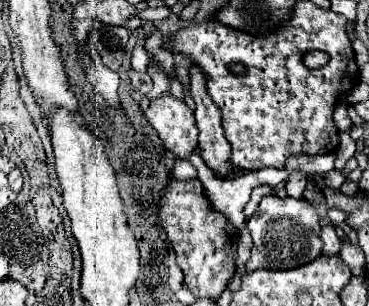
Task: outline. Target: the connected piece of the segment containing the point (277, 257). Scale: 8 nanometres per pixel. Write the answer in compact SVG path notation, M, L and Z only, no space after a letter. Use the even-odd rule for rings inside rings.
M265 195L255 213L257 215L245 223L253 239L251 257L245 263L247 273L253 273L257 269L293 269L321 255L323 243L319 237L319 215L305 199Z

